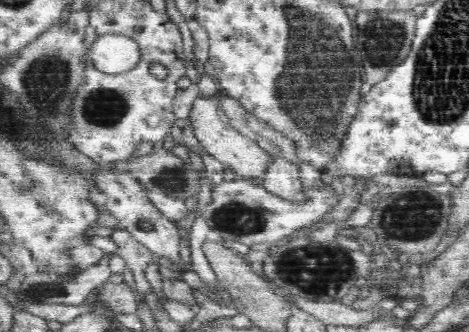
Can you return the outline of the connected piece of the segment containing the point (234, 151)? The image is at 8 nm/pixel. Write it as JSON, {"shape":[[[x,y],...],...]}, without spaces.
{"shape":[[[215,93],[210,97],[200,95],[193,102],[188,120],[190,120],[194,136],[199,144],[205,148],[205,152],[217,158],[222,164],[229,166],[237,178],[251,179],[263,177],[266,168],[272,164],[272,157],[258,146],[257,142],[242,136],[228,120],[220,106],[220,99]]]}

